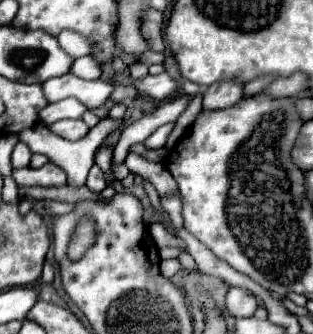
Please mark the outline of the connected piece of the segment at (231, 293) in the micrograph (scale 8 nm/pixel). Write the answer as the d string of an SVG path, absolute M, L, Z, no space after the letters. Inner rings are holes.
M230 288L226 294L226 312L234 318L246 318L252 316L258 308L256 296L244 288Z

